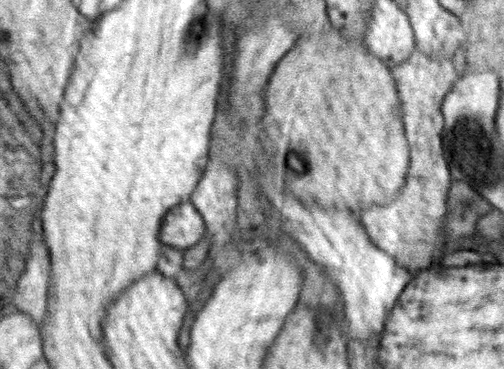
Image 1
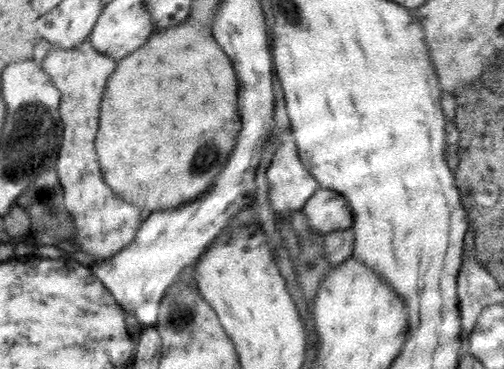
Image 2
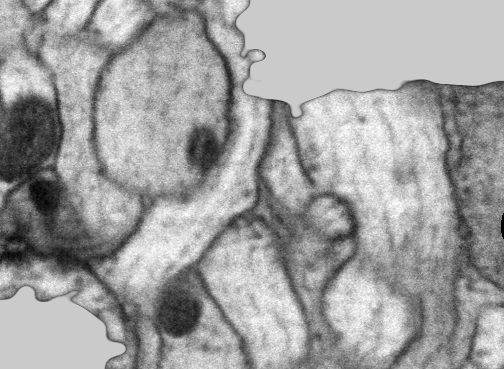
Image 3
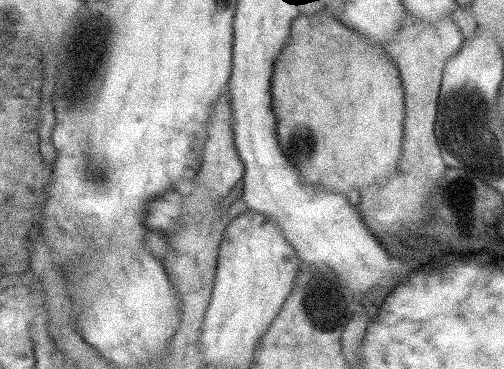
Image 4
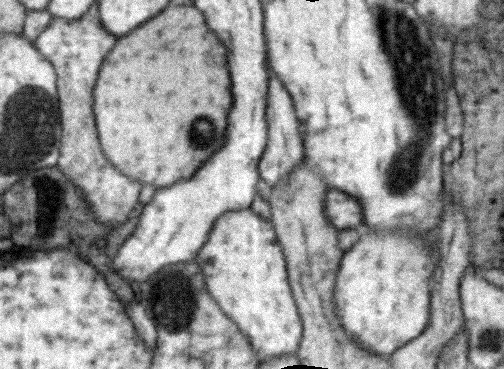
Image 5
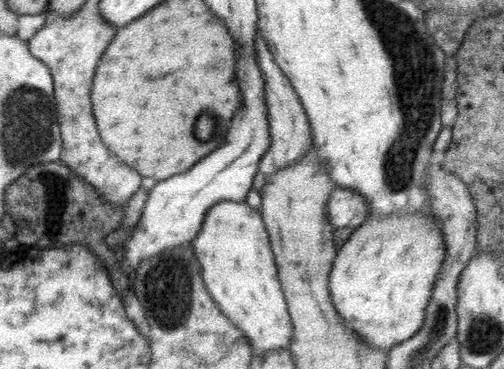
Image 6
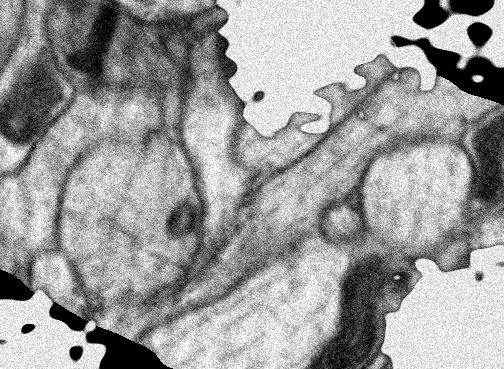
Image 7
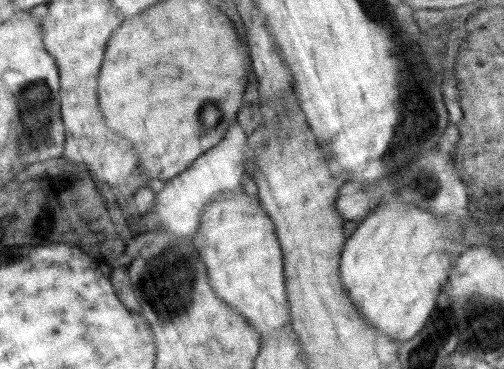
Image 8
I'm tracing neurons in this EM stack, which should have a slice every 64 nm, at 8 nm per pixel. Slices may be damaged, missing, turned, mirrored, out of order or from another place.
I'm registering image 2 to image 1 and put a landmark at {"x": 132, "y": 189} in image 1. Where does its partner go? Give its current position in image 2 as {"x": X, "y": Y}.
{"x": 374, "y": 179}

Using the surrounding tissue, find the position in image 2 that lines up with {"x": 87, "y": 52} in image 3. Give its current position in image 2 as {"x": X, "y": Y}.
{"x": 92, "y": 54}

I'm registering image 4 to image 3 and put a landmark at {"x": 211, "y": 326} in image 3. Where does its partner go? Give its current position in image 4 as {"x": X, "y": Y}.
{"x": 291, "y": 323}

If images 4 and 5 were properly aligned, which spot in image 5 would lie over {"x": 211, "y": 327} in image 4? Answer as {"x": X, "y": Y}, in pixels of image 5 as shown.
{"x": 294, "y": 322}

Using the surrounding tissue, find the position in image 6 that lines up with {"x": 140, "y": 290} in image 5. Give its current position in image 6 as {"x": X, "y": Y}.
{"x": 140, "y": 287}

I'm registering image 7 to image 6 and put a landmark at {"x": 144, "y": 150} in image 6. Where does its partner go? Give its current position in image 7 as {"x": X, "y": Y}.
{"x": 147, "y": 158}

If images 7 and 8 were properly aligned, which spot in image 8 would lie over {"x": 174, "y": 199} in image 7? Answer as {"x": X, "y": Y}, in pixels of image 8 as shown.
{"x": 189, "y": 134}

